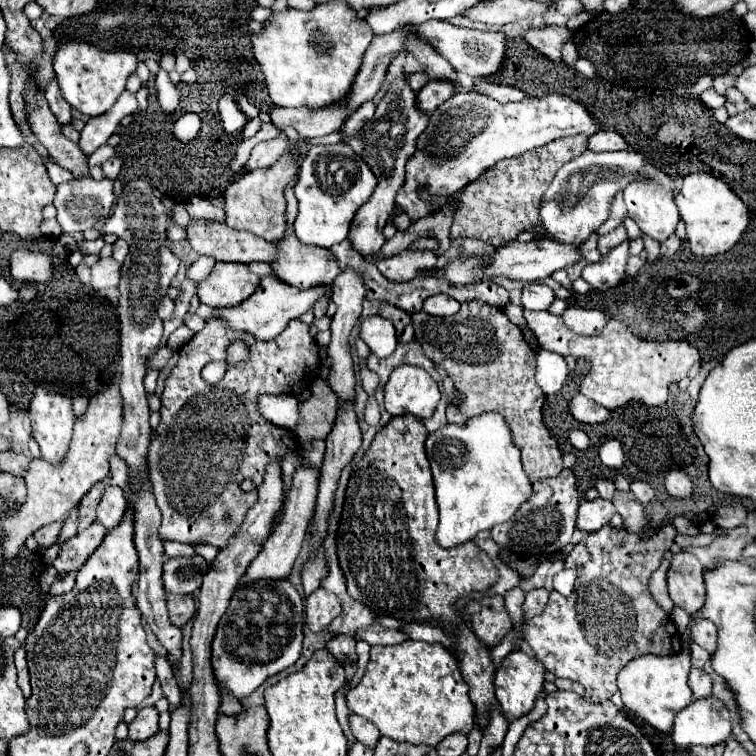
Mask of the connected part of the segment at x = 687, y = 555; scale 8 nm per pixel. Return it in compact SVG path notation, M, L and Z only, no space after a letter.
M677 552L673 554L669 572L667 572L667 586L669 596L675 606L683 608L689 614L695 614L705 604L705 568L691 552Z

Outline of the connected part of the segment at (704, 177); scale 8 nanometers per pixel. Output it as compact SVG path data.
M695 172L683 178L683 188L677 196L677 208L687 224L689 248L697 256L715 256L731 250L749 224L747 204L729 188L727 182L707 172Z

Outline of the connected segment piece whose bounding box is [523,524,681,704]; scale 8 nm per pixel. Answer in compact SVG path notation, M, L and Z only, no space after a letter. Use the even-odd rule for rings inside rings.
M611 524L587 534L565 558L565 568L577 568L579 572L573 594L565 598L553 592L543 614L533 616L525 622L523 638L533 648L535 658L543 662L543 666L557 678L569 678L579 682L585 688L585 696L591 704L605 702L617 692L615 678L629 660L643 654L669 656L681 652L681 634L677 632L671 618L655 604L647 588L651 572L659 568L663 554L673 546L675 534L677 530L671 524L659 528L659 532L653 532L653 538L649 540L643 540L641 536L631 534L623 528L615 528Z

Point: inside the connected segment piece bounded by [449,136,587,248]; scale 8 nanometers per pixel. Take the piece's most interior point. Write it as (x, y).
(495, 209)

